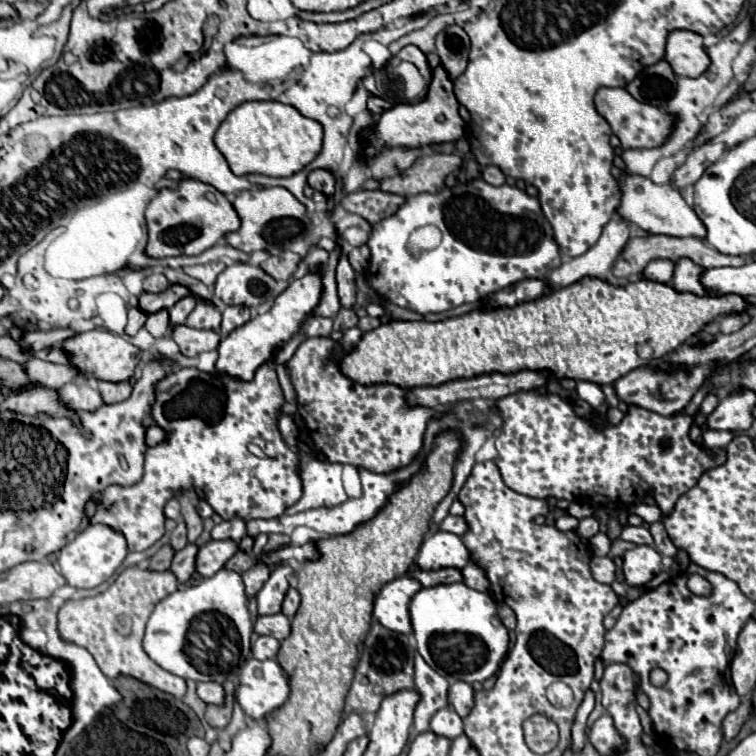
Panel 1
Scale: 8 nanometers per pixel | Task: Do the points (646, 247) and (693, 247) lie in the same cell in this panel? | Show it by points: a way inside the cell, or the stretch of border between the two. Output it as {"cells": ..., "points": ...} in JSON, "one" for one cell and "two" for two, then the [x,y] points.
{"cells":"one","points":[[670,244]]}

